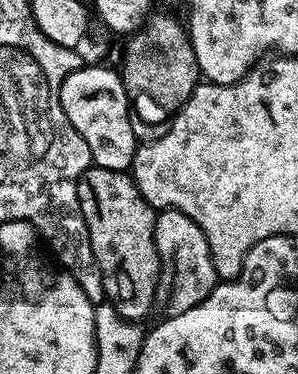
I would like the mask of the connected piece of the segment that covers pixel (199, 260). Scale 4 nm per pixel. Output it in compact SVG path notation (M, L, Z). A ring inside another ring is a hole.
M177 209L159 210L154 227L154 243L162 262L162 289L163 292L168 292L169 314L186 311L212 294L218 278L206 235L200 230L198 223L194 223Z

